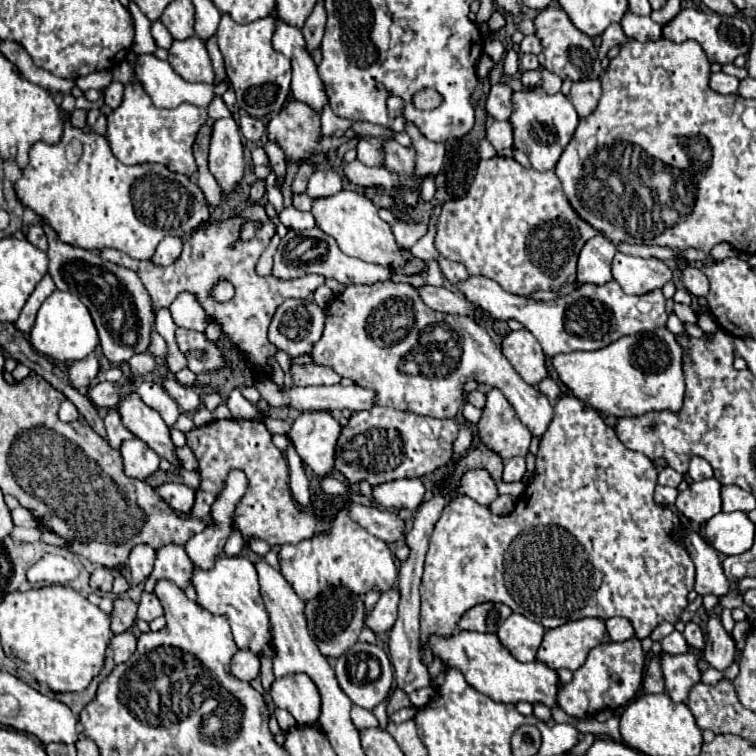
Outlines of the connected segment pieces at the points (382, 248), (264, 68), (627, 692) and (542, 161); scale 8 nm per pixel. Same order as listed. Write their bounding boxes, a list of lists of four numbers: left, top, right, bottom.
[[312,189,428,275],[218,15,290,119],[556,637,644,719],[508,85,578,171]]

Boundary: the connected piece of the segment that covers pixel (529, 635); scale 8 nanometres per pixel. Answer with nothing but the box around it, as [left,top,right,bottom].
[498,613,544,661]

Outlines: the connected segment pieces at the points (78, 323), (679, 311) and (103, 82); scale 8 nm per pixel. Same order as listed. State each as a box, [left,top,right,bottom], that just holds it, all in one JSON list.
[[30,289,98,363],[674,303,696,323],[75,70,113,91]]

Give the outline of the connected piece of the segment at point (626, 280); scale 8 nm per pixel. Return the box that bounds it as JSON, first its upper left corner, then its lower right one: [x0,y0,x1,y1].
[612,251,672,295]

